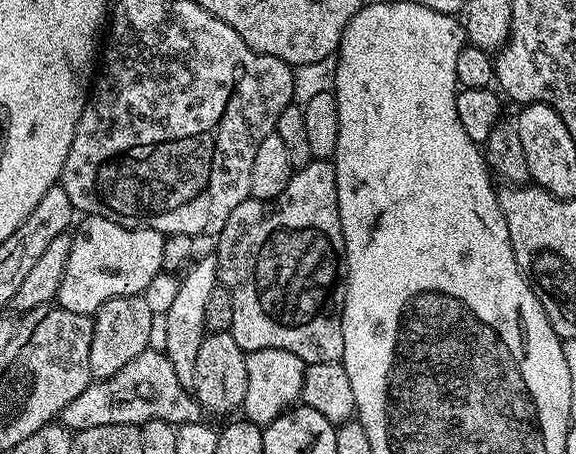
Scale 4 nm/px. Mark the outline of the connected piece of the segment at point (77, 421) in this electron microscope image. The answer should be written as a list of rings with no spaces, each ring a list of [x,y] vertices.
[[[149,347],[137,355],[137,359],[125,363],[117,375],[92,380],[85,391],[73,399],[73,403],[65,406],[61,421],[68,429],[78,431],[106,425],[141,427],[147,421],[168,421],[178,427],[203,421],[204,417],[204,409],[195,400],[194,392],[185,388],[181,379],[177,379],[177,371],[173,371],[173,363],[169,363],[167,354]]]

